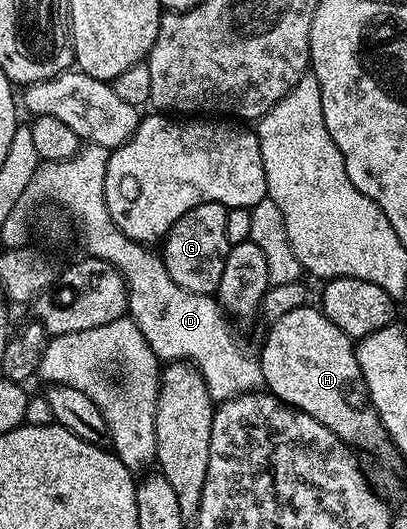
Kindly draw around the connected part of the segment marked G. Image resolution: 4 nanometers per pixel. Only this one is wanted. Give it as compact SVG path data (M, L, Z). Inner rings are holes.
M206 200L203 204L193 206L167 231L161 241L161 255L165 270L177 286L193 294L209 296L218 293L221 273L225 271L225 258L232 244L225 235L225 214L228 205L217 200Z

